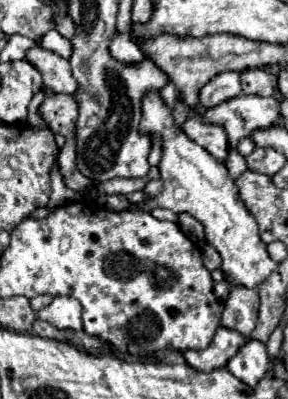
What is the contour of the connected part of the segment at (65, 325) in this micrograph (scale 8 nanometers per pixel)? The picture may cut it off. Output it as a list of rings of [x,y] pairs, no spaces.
[[[56,296],[52,304],[38,312],[38,318],[50,322],[58,330],[82,330],[82,306],[72,296]]]

